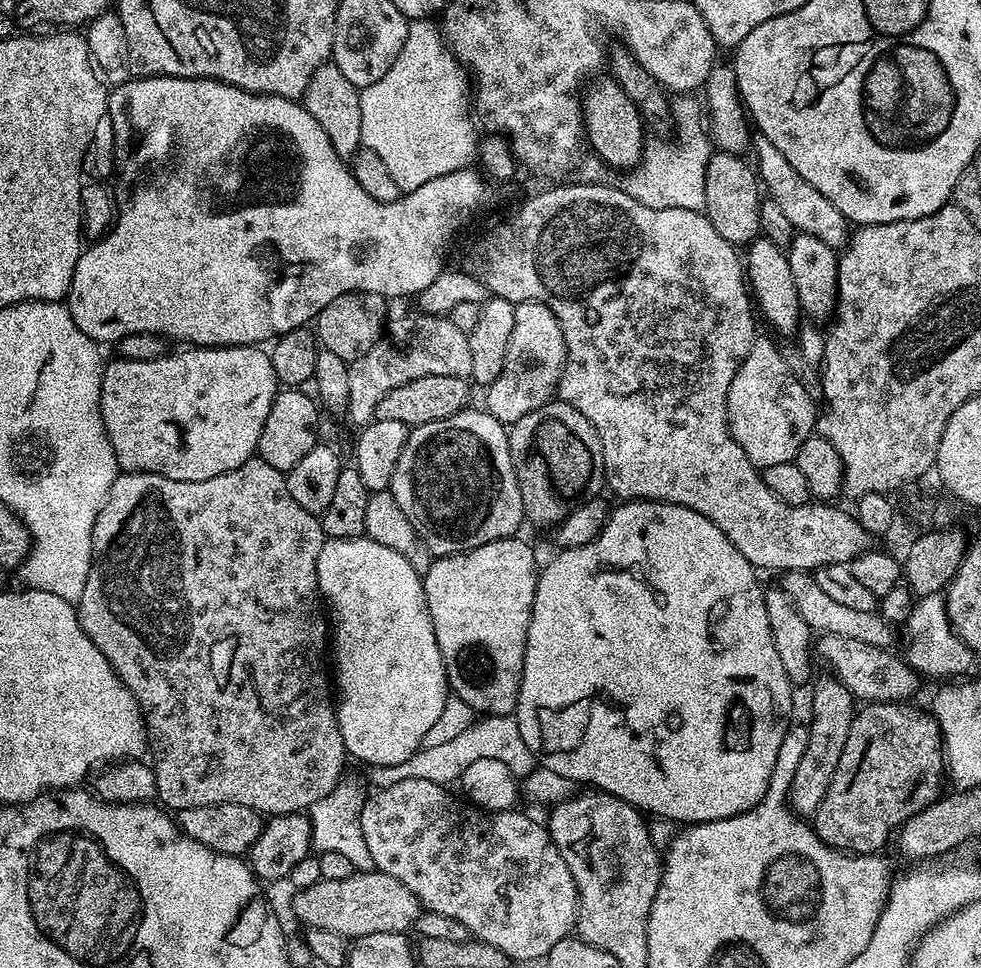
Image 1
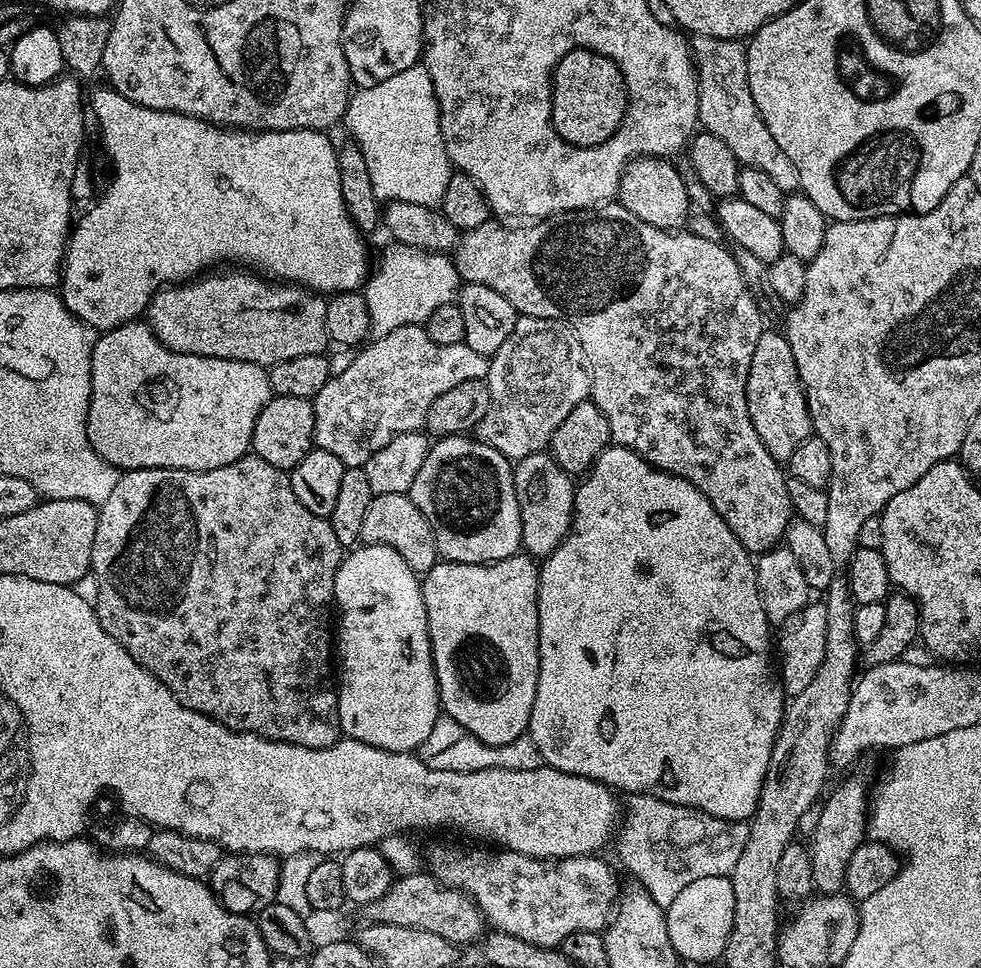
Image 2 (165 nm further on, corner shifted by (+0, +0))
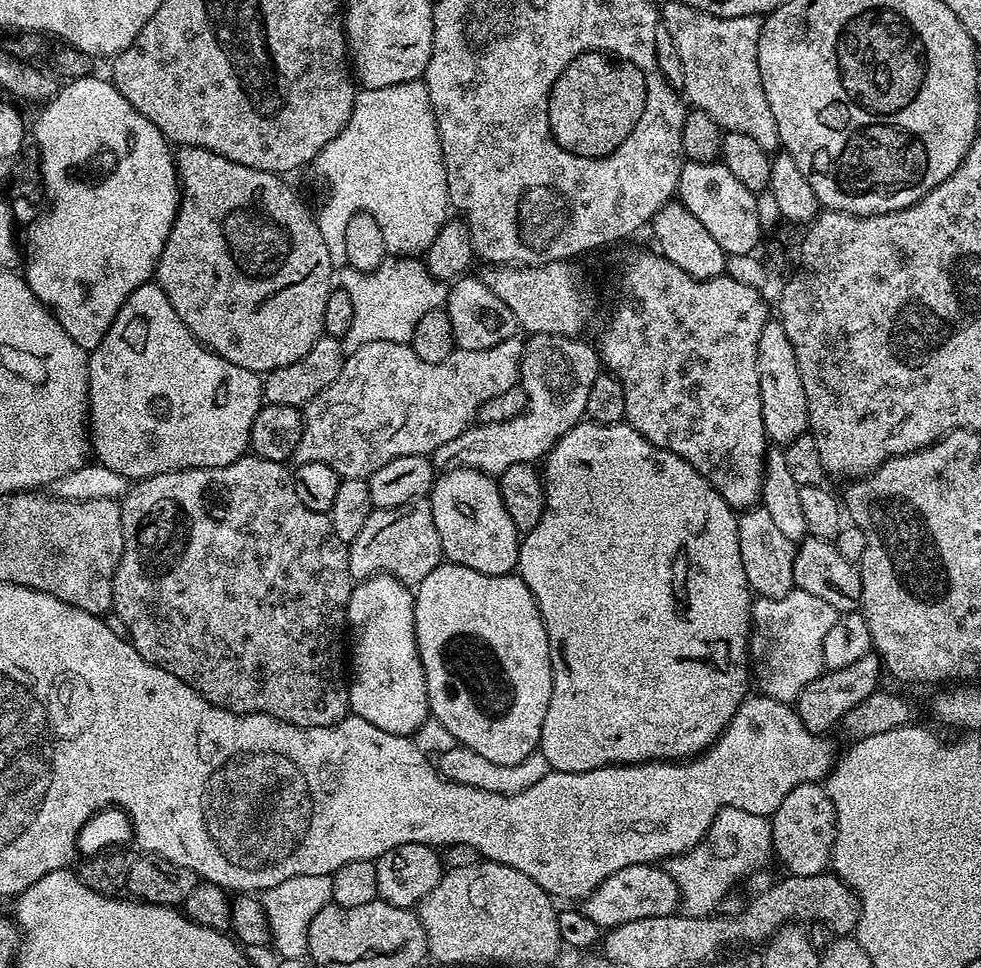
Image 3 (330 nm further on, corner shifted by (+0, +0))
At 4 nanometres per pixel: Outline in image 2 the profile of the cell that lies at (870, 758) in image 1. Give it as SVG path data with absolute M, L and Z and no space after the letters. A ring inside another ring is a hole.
M858 772L842 781L834 792L823 801L823 808L816 820L812 840L808 842L811 854L811 878L813 889L819 895L837 895L844 888L845 868L854 850L867 835L868 795L870 780Z

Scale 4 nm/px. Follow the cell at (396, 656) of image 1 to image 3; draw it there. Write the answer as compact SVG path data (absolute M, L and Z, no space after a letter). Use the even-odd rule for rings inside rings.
M372 576L369 580L359 581L353 587L348 603L348 623L350 629L350 679L348 680L348 706L351 715L358 718L366 718L366 722L371 722L373 726L378 726L378 730L386 730L386 734L398 734L399 736L411 737L413 732L422 726L424 720L429 719L428 695L426 694L426 678L424 677L424 667L418 654L416 645L416 627L414 626L414 592L409 585L400 580L395 580L392 576Z

